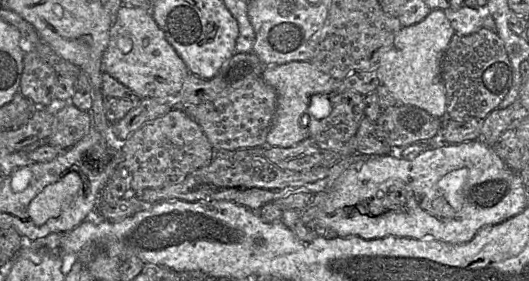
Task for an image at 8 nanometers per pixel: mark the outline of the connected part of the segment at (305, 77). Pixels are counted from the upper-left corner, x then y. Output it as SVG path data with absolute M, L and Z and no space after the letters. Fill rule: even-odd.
M292 61L277 66L266 66L262 72L263 81L277 94L277 107L272 126L267 134L268 147L288 148L313 136L313 129L320 120L311 116L310 124L304 127L300 123L302 115L308 113L308 107L315 96L338 94L339 80L323 73L310 61Z

